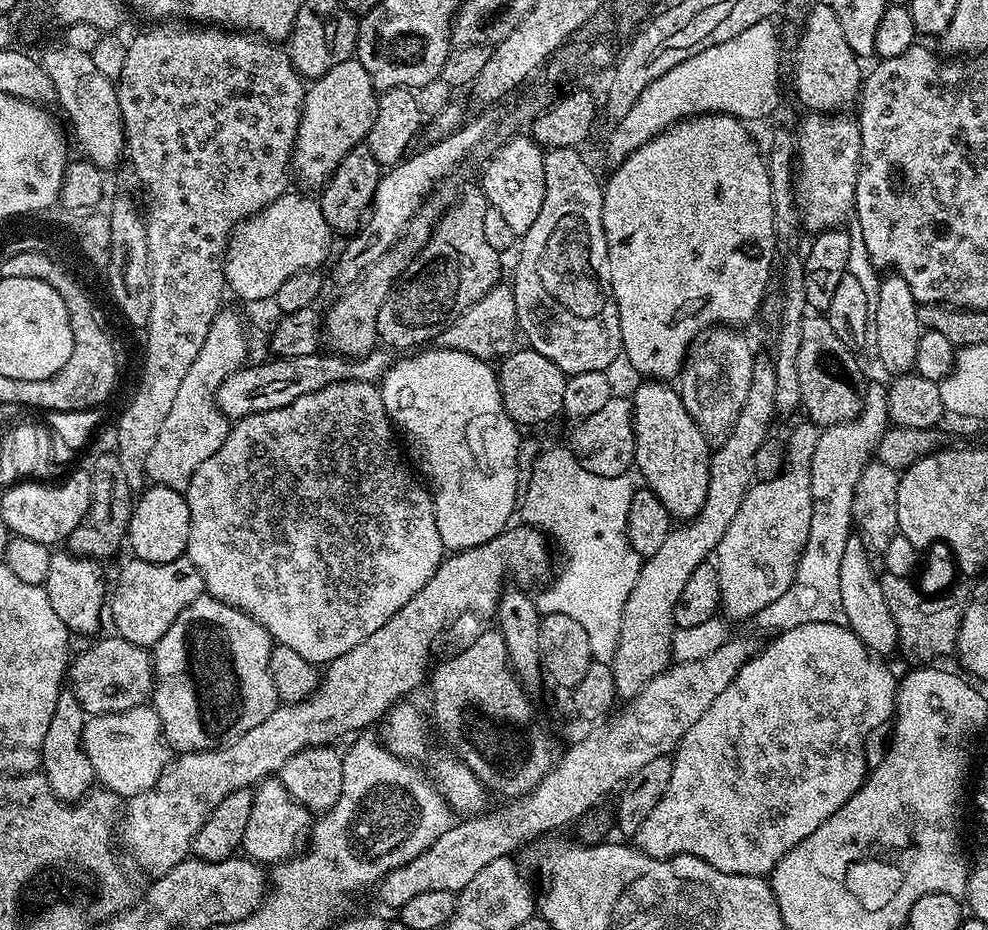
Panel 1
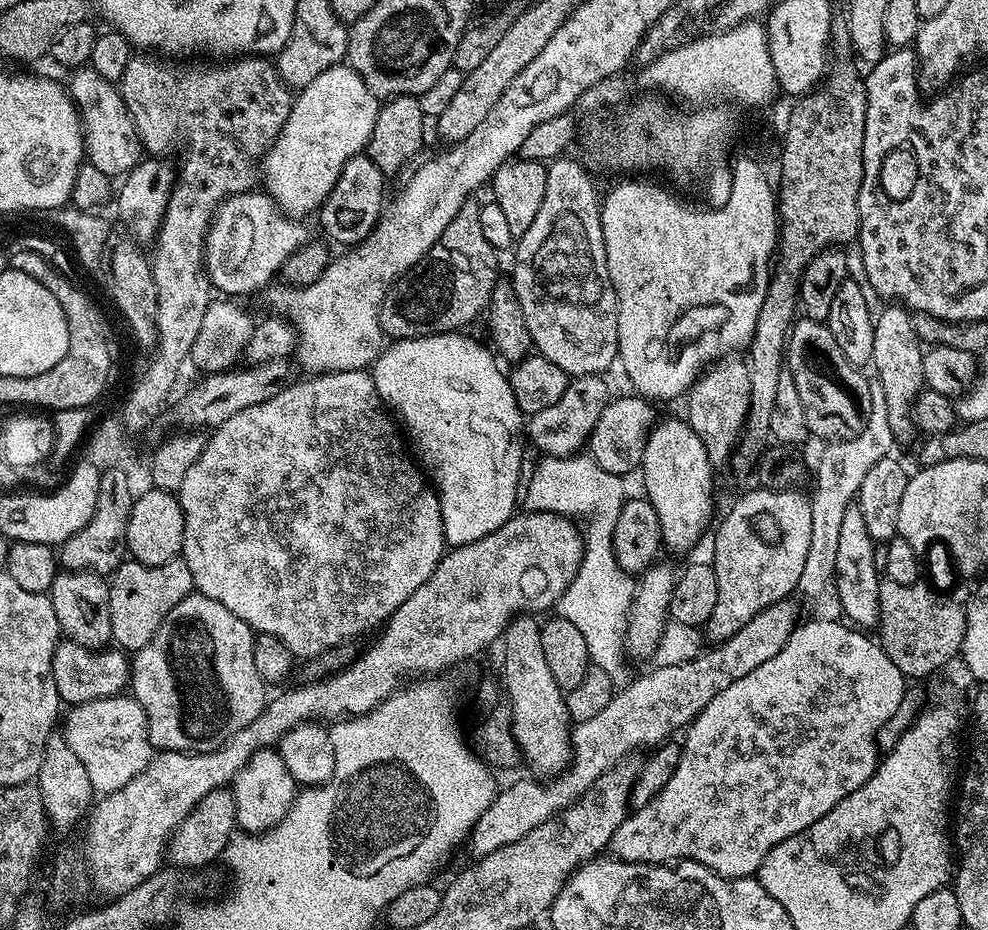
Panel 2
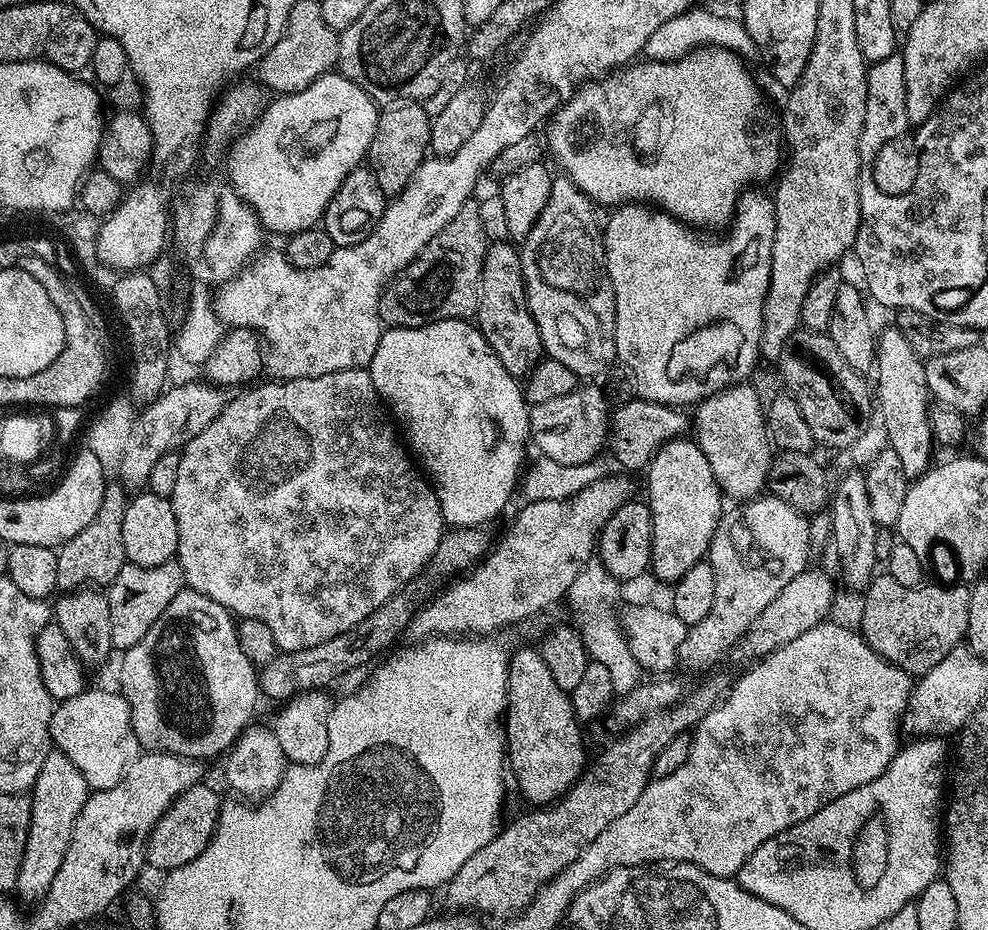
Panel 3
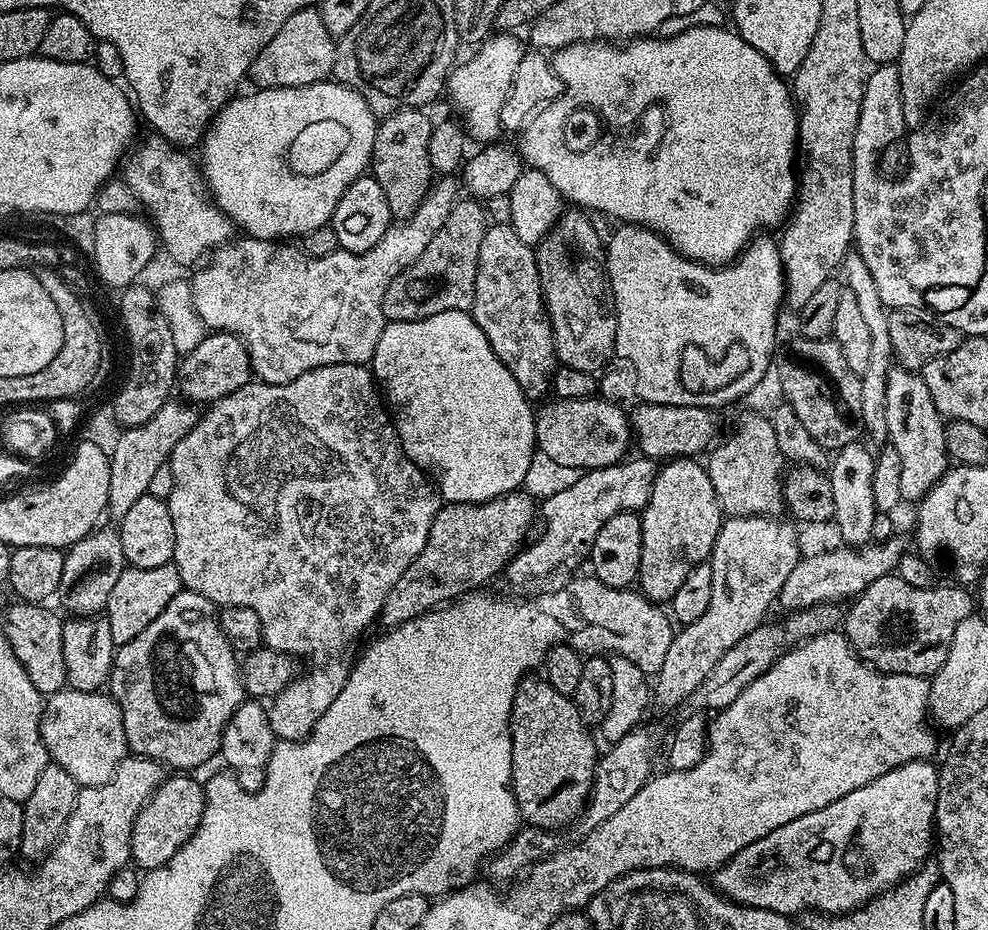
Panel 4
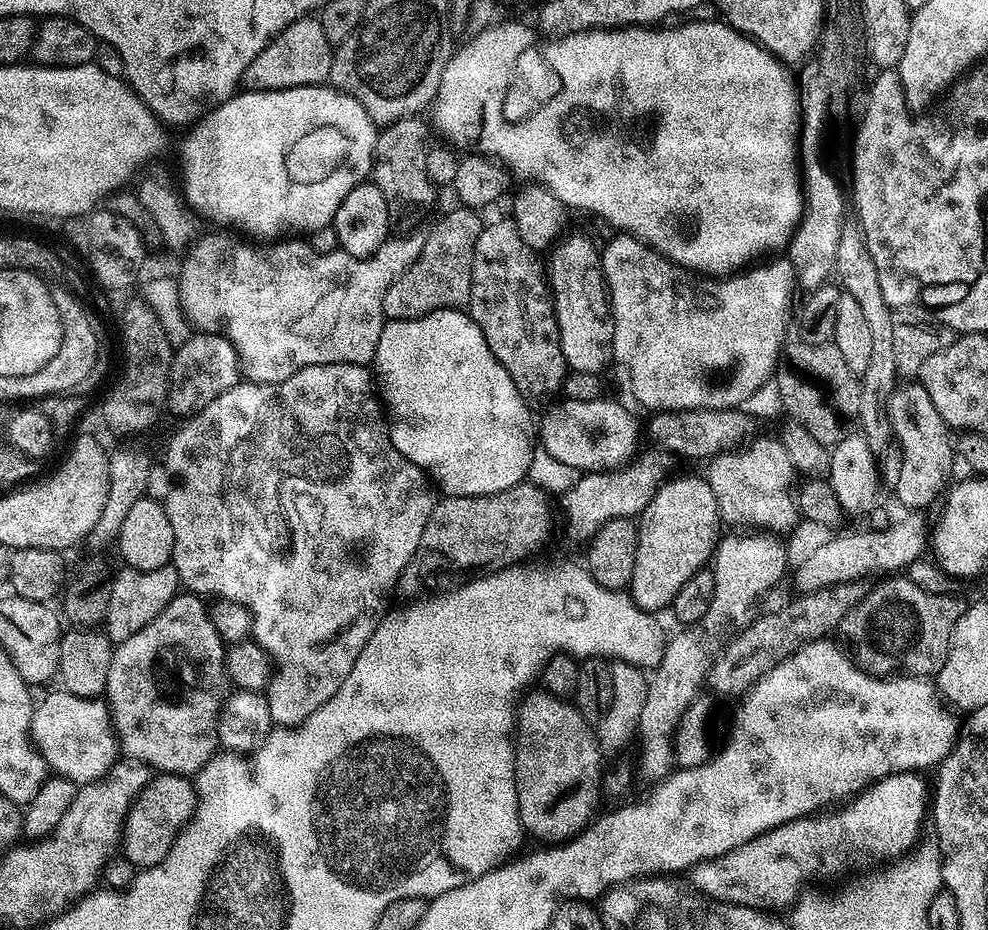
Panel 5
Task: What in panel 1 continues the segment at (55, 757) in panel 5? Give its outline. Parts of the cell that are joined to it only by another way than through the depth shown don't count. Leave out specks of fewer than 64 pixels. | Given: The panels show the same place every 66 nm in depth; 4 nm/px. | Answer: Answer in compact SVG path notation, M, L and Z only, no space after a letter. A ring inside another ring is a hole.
M147 703L125 712L88 716L82 730L82 746L90 766L94 766L97 781L121 798L150 792L170 763L160 719L156 709Z

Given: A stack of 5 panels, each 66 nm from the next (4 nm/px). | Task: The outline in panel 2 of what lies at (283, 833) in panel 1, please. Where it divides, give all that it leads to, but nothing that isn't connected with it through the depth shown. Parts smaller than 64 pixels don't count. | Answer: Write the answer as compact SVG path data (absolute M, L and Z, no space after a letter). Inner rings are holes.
M275 747L260 748L246 766L232 779L230 785L236 803L236 823L245 833L259 834L276 827L296 800L296 779L286 770L286 762Z

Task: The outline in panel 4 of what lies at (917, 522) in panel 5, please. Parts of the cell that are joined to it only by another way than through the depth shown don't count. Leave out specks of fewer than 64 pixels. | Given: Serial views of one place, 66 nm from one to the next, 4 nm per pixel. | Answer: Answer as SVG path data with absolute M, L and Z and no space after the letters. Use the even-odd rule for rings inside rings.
M886 540L882 544L870 542L862 547L839 546L836 550L803 555L790 572L778 597L788 610L807 608L814 604L837 602L843 596L855 597L878 578L891 575L906 548L898 540Z

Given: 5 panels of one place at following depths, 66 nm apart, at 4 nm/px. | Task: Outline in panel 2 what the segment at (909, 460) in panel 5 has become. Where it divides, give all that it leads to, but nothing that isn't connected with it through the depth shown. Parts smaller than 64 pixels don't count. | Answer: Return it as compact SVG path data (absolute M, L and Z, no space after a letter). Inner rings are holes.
M884 306L888 308L879 309L874 323L874 354L872 364L876 373L875 379L882 382L882 391L886 394L886 414L890 418L890 430L893 441L897 445L908 444L912 435L917 435L918 429L912 420L912 404L925 387L924 361L925 349L922 347L919 338L914 334L912 325L912 312L903 306Z

